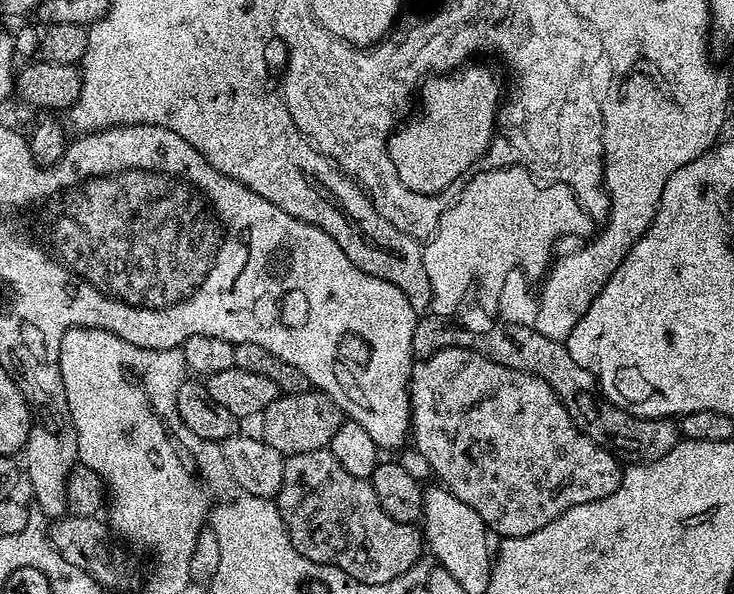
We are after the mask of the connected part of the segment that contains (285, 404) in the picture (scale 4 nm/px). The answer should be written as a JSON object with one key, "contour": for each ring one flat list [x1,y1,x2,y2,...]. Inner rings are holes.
{"contour":[[309,390,302,394,277,395,270,406,258,417,260,429,258,435,274,450,278,450,284,457,294,454,306,454,319,448,328,448,334,434,338,434,338,426,342,419,340,407,333,402,325,392]]}

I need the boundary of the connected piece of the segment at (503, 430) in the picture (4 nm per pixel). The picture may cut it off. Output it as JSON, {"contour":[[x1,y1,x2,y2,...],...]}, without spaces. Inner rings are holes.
{"contour":[[447,348,441,352,436,352,427,360,415,361,411,366,413,367,412,377,406,380,406,399,412,408,411,443,429,462,435,479,440,479,437,481,441,485,446,486,448,491,453,492,459,500,466,502,466,506,470,506,470,510,477,512,495,535,497,532,497,537,507,538,534,534,534,530,542,530,542,526,546,526,566,510,570,510,574,506,582,506,586,502,601,500,614,494,614,490,618,490,622,464,619,464,612,457,613,453,609,449,594,443,590,437,577,430,570,414,566,414,566,406,562,406,562,402,556,397,554,390,546,382,542,382,542,378,532,376,517,368,502,366,478,352,473,352,470,348]]}

